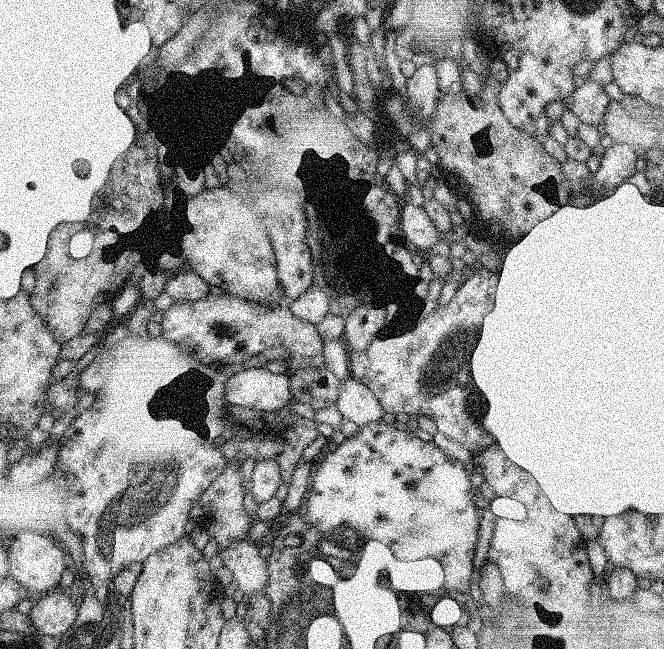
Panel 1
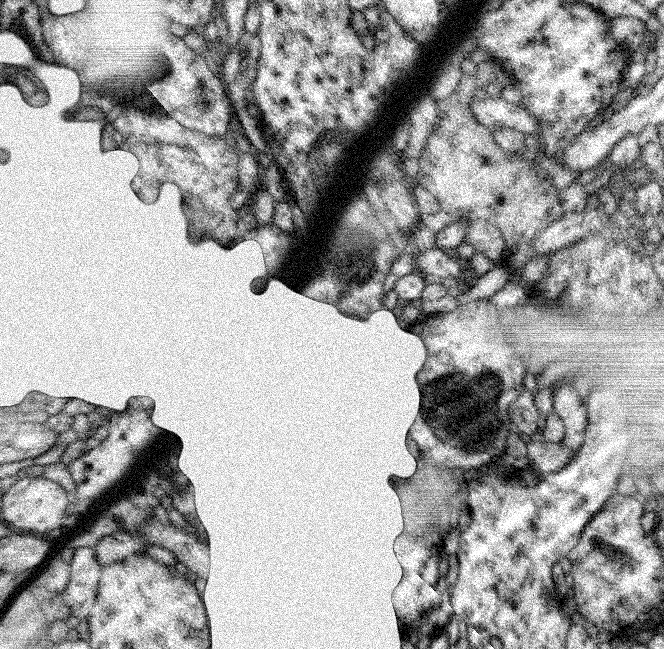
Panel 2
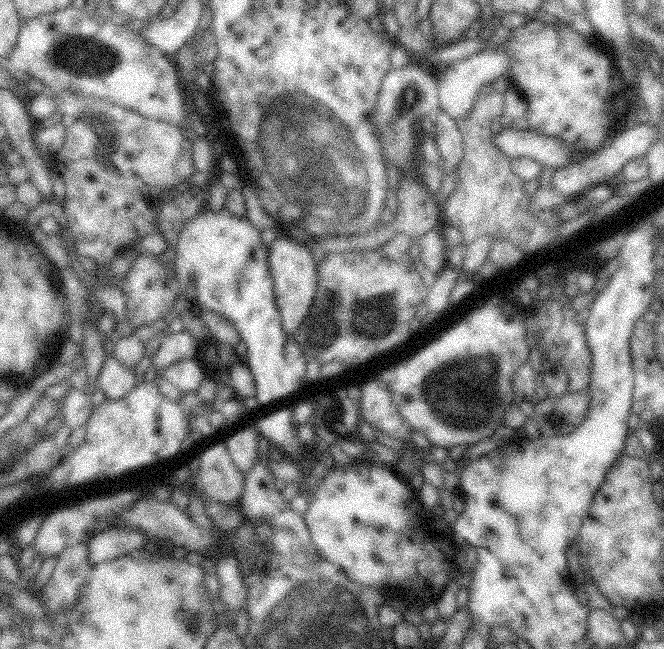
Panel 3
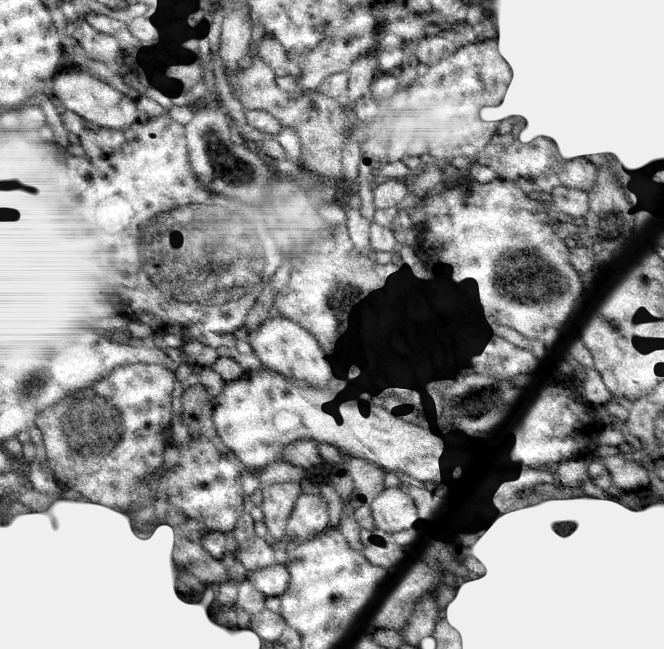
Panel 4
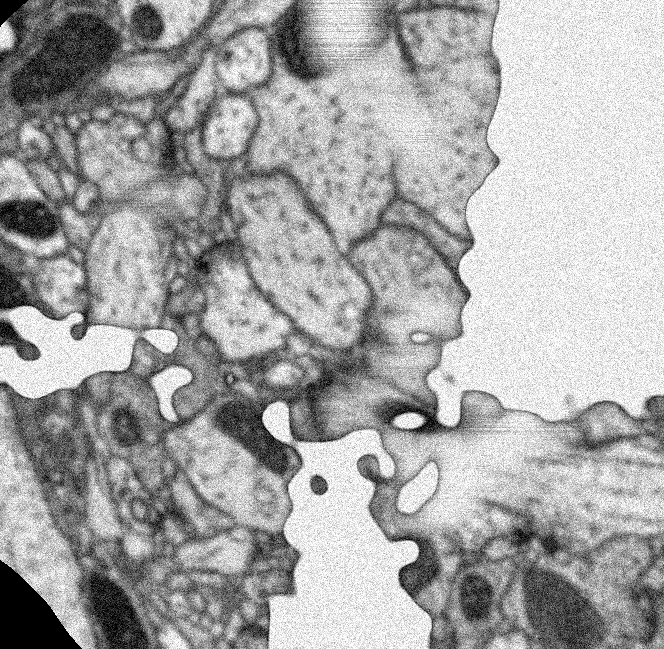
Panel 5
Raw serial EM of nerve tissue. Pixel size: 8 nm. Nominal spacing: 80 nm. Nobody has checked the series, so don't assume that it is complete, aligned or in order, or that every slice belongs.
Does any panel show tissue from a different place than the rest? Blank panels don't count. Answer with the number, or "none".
5

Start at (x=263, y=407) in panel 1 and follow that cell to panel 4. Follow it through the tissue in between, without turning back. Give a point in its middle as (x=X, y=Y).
(x=394, y=510)

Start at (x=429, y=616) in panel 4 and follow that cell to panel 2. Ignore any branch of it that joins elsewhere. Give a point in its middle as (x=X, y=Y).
(x=120, y=546)

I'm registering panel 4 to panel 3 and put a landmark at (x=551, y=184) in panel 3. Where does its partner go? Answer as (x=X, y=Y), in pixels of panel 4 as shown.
(x=357, y=77)

